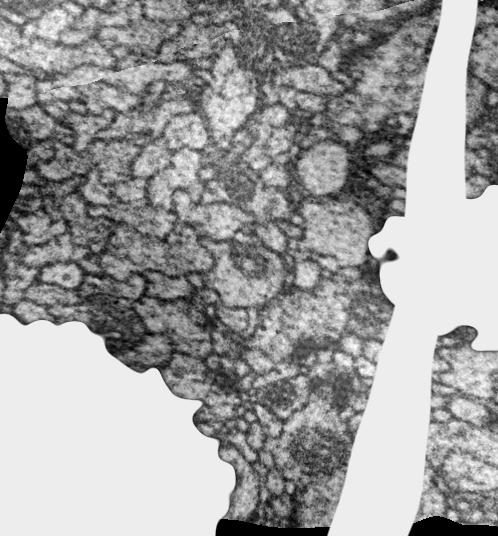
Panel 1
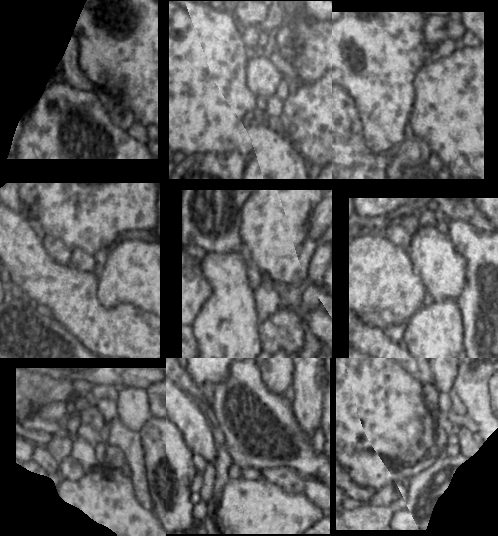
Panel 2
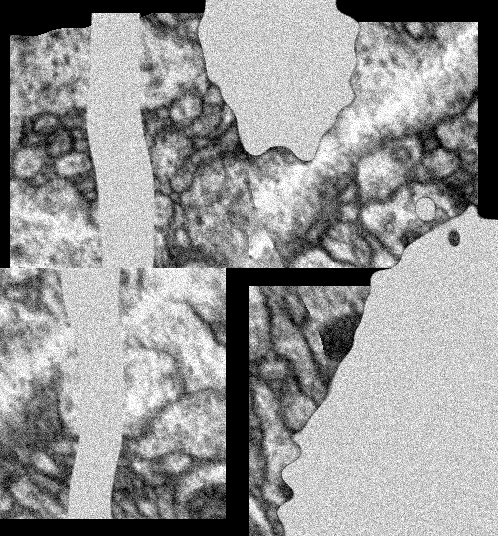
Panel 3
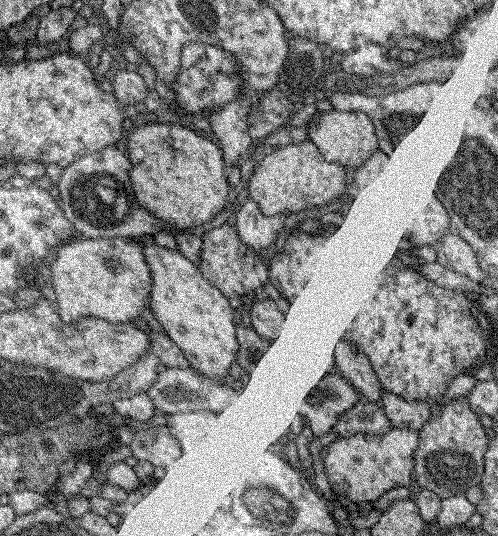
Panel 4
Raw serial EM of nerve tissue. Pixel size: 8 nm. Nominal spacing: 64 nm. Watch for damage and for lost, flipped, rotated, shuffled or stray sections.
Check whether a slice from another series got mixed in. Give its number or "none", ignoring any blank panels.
1

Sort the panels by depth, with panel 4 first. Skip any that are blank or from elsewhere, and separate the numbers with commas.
4, 2, 3

